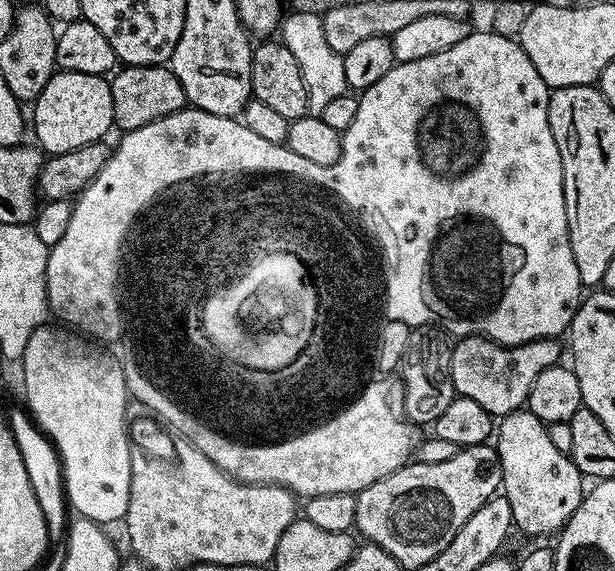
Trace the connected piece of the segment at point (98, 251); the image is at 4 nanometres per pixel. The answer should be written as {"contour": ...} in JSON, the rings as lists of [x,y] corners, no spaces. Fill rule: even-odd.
{"contour":[[[472,30],[472,32],[470,32],[470,33],[469,33],[469,34],[468,34],[468,35],[467,35],[467,37],[465,37],[465,38],[464,38],[464,39],[463,39],[463,40],[462,40],[462,41],[461,41],[461,42],[457,42],[457,46],[449,46],[449,50],[441,50],[441,54],[429,54],[429,58],[417,58],[417,62],[405,62],[405,63],[404,63],[404,64],[397,64],[397,63],[396,63],[396,64],[394,64],[394,66],[392,66],[392,68],[391,68],[391,69],[390,69],[390,70],[389,70],[389,74],[385,74],[385,78],[381,78],[381,82],[377,82],[377,83],[376,83],[376,84],[375,84],[375,85],[373,85],[373,87],[371,87],[371,88],[368,88],[368,89],[366,89],[366,91],[364,91],[364,92],[363,92],[363,93],[362,93],[362,95],[360,95],[360,96],[359,96],[359,109],[358,109],[358,110],[357,110],[357,118],[353,118],[353,126],[349,126],[349,127],[348,127],[348,128],[347,128],[347,130],[346,130],[346,132],[344,132],[344,133],[342,133],[342,138],[343,138],[343,149],[342,149],[342,150],[341,150],[341,154],[340,154],[340,155],[339,155],[339,157],[338,157],[338,158],[337,158],[337,162],[336,162],[336,163],[335,163],[335,164],[330,164],[330,165],[329,165],[329,166],[317,166],[317,165],[316,165],[316,164],[308,164],[308,163],[304,163],[304,164],[303,164],[303,165],[302,165],[302,168],[301,168],[301,161],[300,161],[300,159],[299,159],[299,156],[298,156],[298,155],[297,155],[297,154],[293,154],[293,150],[292,150],[292,149],[291,149],[291,148],[288,148],[288,147],[287,147],[287,145],[286,145],[286,143],[281,143],[281,144],[278,144],[278,143],[277,143],[277,142],[269,142],[269,138],[260,138],[260,136],[259,136],[259,135],[258,135],[258,134],[253,134],[253,130],[249,130],[249,129],[248,129],[248,128],[246,128],[246,127],[245,127],[245,126],[244,126],[244,125],[243,125],[243,123],[241,123],[241,122],[240,122],[240,121],[239,121],[239,120],[238,120],[238,119],[231,119],[231,118],[229,118],[229,117],[217,117],[217,116],[216,116],[216,114],[209,114],[209,113],[206,113],[206,112],[205,112],[205,110],[201,110],[201,109],[199,109],[199,108],[195,108],[195,107],[192,107],[192,106],[188,106],[188,107],[185,107],[185,108],[182,108],[182,110],[181,110],[181,111],[180,111],[180,112],[174,112],[174,113],[173,113],[173,114],[169,114],[169,115],[168,115],[168,116],[166,116],[166,117],[165,117],[165,118],[157,118],[157,122],[149,122],[149,126],[141,126],[141,127],[140,127],[140,128],[138,128],[138,129],[137,129],[137,130],[133,130],[133,131],[132,131],[132,132],[123,132],[123,133],[122,133],[122,135],[120,135],[120,137],[121,137],[121,138],[120,138],[120,140],[119,140],[119,145],[117,145],[117,146],[116,146],[116,148],[114,148],[114,147],[112,147],[112,148],[111,148],[111,149],[110,149],[110,152],[109,152],[109,155],[108,155],[108,157],[107,157],[107,161],[106,161],[106,162],[105,162],[105,163],[104,163],[104,164],[103,164],[103,165],[102,165],[102,166],[101,166],[101,170],[100,170],[100,171],[99,171],[99,173],[98,173],[98,174],[96,174],[96,176],[95,176],[95,177],[94,177],[94,178],[92,178],[92,180],[91,180],[91,181],[89,181],[89,182],[88,182],[88,183],[87,183],[87,185],[85,185],[85,186],[84,186],[84,188],[83,188],[83,190],[82,190],[82,192],[80,192],[80,193],[79,193],[79,195],[78,195],[78,196],[76,196],[76,197],[74,197],[74,200],[73,200],[73,203],[74,203],[74,205],[75,205],[75,209],[74,209],[74,210],[73,210],[73,218],[69,218],[69,226],[68,226],[68,227],[66,227],[66,229],[65,229],[65,238],[61,238],[61,242],[57,242],[57,243],[56,243],[56,244],[52,244],[52,245],[50,245],[50,252],[49,252],[49,254],[48,254],[48,268],[47,268],[47,286],[46,286],[46,296],[48,296],[48,304],[49,304],[49,309],[50,309],[50,313],[51,313],[51,314],[52,314],[52,315],[53,315],[53,316],[54,316],[54,317],[55,317],[55,315],[57,315],[57,316],[59,316],[59,317],[60,317],[60,318],[61,318],[61,319],[62,319],[62,320],[63,320],[63,321],[65,321],[65,322],[67,322],[67,323],[69,323],[69,324],[71,324],[71,325],[73,325],[73,326],[75,326],[75,327],[77,327],[77,328],[79,328],[79,329],[80,329],[80,330],[79,330],[79,329],[77,329],[77,330],[78,330],[78,331],[79,331],[79,332],[80,332],[80,333],[83,333],[83,332],[85,332],[85,333],[83,333],[83,334],[84,334],[84,335],[87,335],[87,336],[88,336],[88,337],[91,337],[91,336],[93,336],[93,337],[95,337],[95,338],[97,338],[97,339],[99,339],[99,340],[103,340],[103,341],[105,341],[105,342],[113,342],[113,341],[115,341],[115,343],[116,343],[116,342],[117,342],[117,341],[120,341],[120,340],[121,340],[121,339],[122,339],[122,333],[123,333],[123,329],[124,329],[124,327],[125,327],[125,324],[124,324],[124,321],[123,321],[123,310],[122,310],[122,307],[121,307],[121,302],[120,302],[120,299],[119,299],[119,274],[118,274],[118,272],[119,272],[119,271],[120,271],[120,268],[121,268],[121,253],[122,253],[122,251],[123,251],[123,249],[124,249],[124,247],[125,247],[125,241],[126,241],[126,239],[127,239],[127,237],[128,237],[128,235],[129,235],[129,233],[130,233],[130,231],[131,231],[131,229],[132,229],[132,227],[133,227],[133,225],[134,225],[134,224],[135,224],[135,223],[136,223],[136,220],[137,220],[137,219],[138,219],[138,217],[139,217],[139,216],[138,216],[138,211],[139,211],[139,208],[141,208],[141,207],[143,207],[143,204],[146,204],[146,203],[147,203],[147,200],[149,200],[149,199],[151,199],[151,195],[153,195],[153,193],[154,193],[154,192],[158,192],[158,191],[159,191],[159,188],[163,188],[163,185],[164,185],[164,184],[170,184],[170,183],[171,183],[171,181],[173,181],[173,180],[179,180],[179,179],[183,179],[183,178],[184,178],[184,177],[185,177],[185,176],[192,176],[192,175],[194,175],[194,174],[195,174],[195,172],[220,172],[220,171],[221,171],[221,170],[222,170],[222,168],[252,168],[252,169],[253,169],[253,170],[257,170],[257,169],[258,169],[258,168],[279,168],[279,169],[281,169],[281,171],[283,171],[283,172],[300,172],[300,171],[302,171],[302,173],[303,173],[303,175],[304,175],[304,176],[305,176],[305,177],[306,177],[306,178],[307,178],[307,179],[309,179],[309,180],[310,180],[310,181],[311,181],[311,183],[312,183],[312,184],[314,184],[314,185],[316,185],[316,186],[318,186],[318,187],[319,187],[319,188],[320,188],[320,189],[323,189],[323,190],[326,190],[326,191],[327,191],[327,192],[328,192],[328,193],[330,193],[330,192],[329,192],[329,191],[331,191],[331,192],[333,192],[333,193],[334,193],[334,194],[335,194],[335,195],[337,195],[337,196],[340,196],[340,198],[341,198],[341,199],[343,199],[343,200],[344,200],[344,202],[345,202],[345,203],[347,203],[347,204],[348,204],[348,206],[349,206],[349,207],[351,207],[351,208],[352,208],[352,210],[353,210],[353,211],[355,211],[355,212],[356,212],[356,214],[357,214],[357,215],[359,215],[359,220],[360,220],[360,222],[361,222],[361,223],[363,223],[363,224],[364,224],[364,226],[365,226],[365,227],[367,227],[367,228],[371,228],[371,232],[372,232],[372,234],[373,234],[373,235],[375,235],[375,240],[376,240],[376,242],[377,242],[377,243],[379,243],[379,248],[380,248],[380,250],[381,250],[381,251],[383,251],[383,272],[384,272],[384,274],[385,274],[385,275],[387,275],[387,296],[386,296],[386,292],[385,292],[385,316],[386,316],[386,319],[387,319],[387,320],[388,320],[388,321],[391,321],[391,322],[394,322],[394,323],[397,323],[397,324],[402,324],[402,325],[404,325],[404,326],[406,326],[406,327],[407,327],[407,328],[408,328],[408,329],[413,329],[413,328],[421,328],[421,327],[424,327],[424,326],[434,326],[434,327],[436,327],[436,328],[438,328],[438,329],[440,329],[440,330],[442,330],[442,331],[443,331],[443,332],[444,332],[444,333],[447,333],[447,334],[450,334],[450,335],[451,335],[451,336],[452,336],[452,337],[455,337],[455,338],[462,338],[462,337],[465,337],[465,336],[485,336],[485,337],[487,337],[487,339],[488,339],[488,340],[495,340],[495,341],[496,341],[496,342],[497,342],[497,343],[498,343],[498,344],[505,344],[505,345],[508,345],[508,346],[510,346],[510,345],[512,345],[512,344],[528,344],[528,343],[529,343],[529,342],[533,342],[533,341],[534,341],[534,340],[550,340],[550,339],[552,339],[552,338],[559,338],[559,337],[562,337],[562,335],[561,335],[561,334],[562,334],[562,332],[563,332],[563,335],[564,335],[564,333],[566,333],[566,332],[567,332],[567,331],[568,331],[568,329],[570,329],[570,327],[571,327],[571,320],[572,320],[572,319],[573,319],[573,317],[574,317],[574,316],[575,316],[575,312],[576,312],[576,310],[577,310],[577,309],[578,309],[578,308],[579,308],[579,305],[580,305],[580,303],[581,303],[581,295],[580,295],[580,296],[579,296],[579,291],[581,291],[581,285],[580,285],[580,283],[579,283],[579,271],[578,271],[578,270],[577,270],[577,262],[576,262],[576,261],[575,261],[575,259],[574,259],[574,258],[573,258],[573,246],[572,246],[572,245],[571,245],[571,243],[570,243],[570,242],[569,242],[569,226],[568,226],[568,225],[567,225],[567,211],[566,211],[566,210],[565,210],[565,194],[564,194],[564,193],[563,193],[563,171],[562,171],[562,170],[561,170],[561,154],[560,154],[560,153],[559,153],[559,151],[558,151],[558,150],[557,150],[557,142],[556,142],[556,141],[555,141],[555,139],[554,139],[554,138],[553,138],[553,130],[549,130],[549,114],[548,114],[548,113],[547,113],[547,107],[548,107],[548,106],[549,106],[549,98],[550,98],[550,97],[551,97],[551,93],[552,93],[552,89],[551,89],[551,88],[550,88],[550,87],[549,87],[549,86],[548,86],[548,85],[547,85],[547,83],[545,83],[545,81],[543,81],[543,79],[542,79],[542,78],[541,78],[541,74],[537,74],[537,66],[533,66],[533,62],[532,62],[532,61],[531,61],[531,59],[530,59],[530,58],[529,58],[529,54],[525,54],[525,50],[524,50],[524,49],[523,49],[523,46],[522,46],[522,44],[520,44],[520,43],[519,43],[519,41],[518,41],[518,39],[515,39],[515,38],[512,38],[512,37],[509,37],[509,36],[502,36],[502,35],[501,35],[501,34],[497,34],[497,33],[496,33],[496,32],[493,32],[493,31],[490,31],[490,30],[484,30],[484,32],[479,32],[479,30]],[[386,95],[387,95],[387,96],[403,96],[403,97],[401,97],[401,98],[400,98],[400,100],[395,100],[395,101],[393,101],[393,102],[392,102],[392,104],[391,104],[391,108],[387,108],[387,104],[386,104],[386,100],[387,100],[387,96],[386,96]],[[171,148],[191,148],[191,149],[189,149],[189,150],[188,150],[188,152],[183,152],[183,153],[181,153],[181,154],[180,154],[180,156],[179,156],[179,157],[177,157],[177,158],[176,158],[176,160],[175,160],[175,161],[173,161],[173,162],[172,162],[172,164],[171,164]]]}

